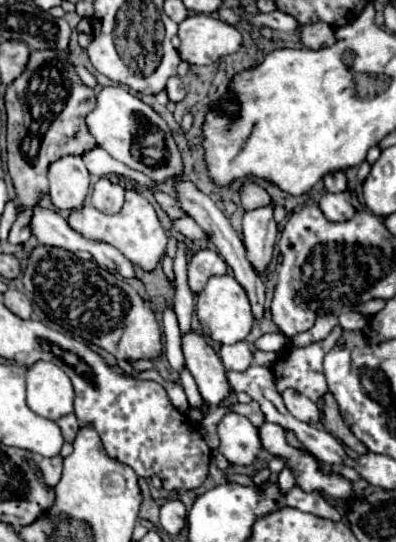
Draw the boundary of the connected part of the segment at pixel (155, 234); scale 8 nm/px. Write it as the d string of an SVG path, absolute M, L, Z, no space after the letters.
M126 190L126 202L124 208L118 214L112 216L104 216L100 210L96 210L94 206L82 206L80 210L72 210L68 214L68 224L82 234L84 238L92 238L92 240L100 240L100 242L108 242L114 248L118 248L132 264L140 266L144 272L152 272L160 260L166 254L166 232L158 222L158 216L152 208L152 204L136 190Z

